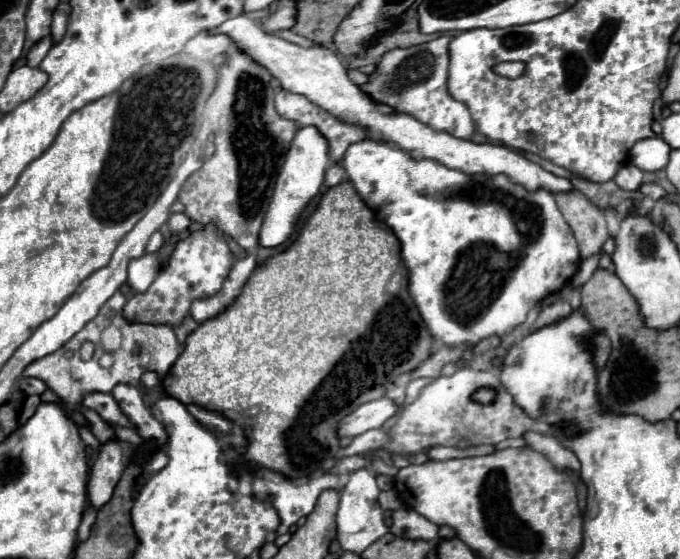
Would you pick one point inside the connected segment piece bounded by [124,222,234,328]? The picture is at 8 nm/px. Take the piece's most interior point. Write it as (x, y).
(200, 263)

